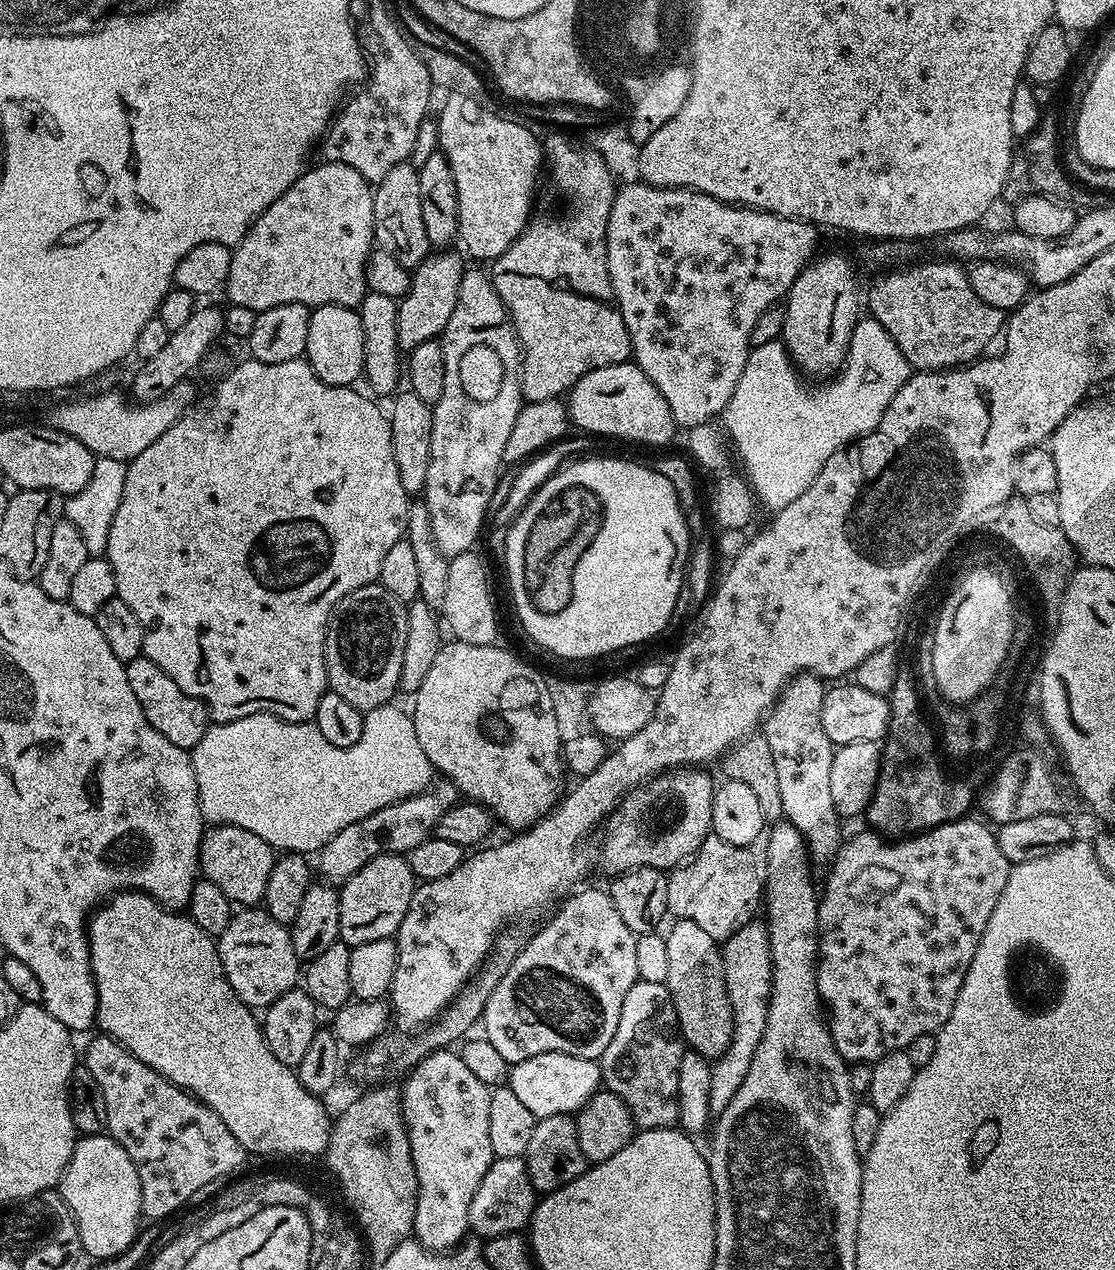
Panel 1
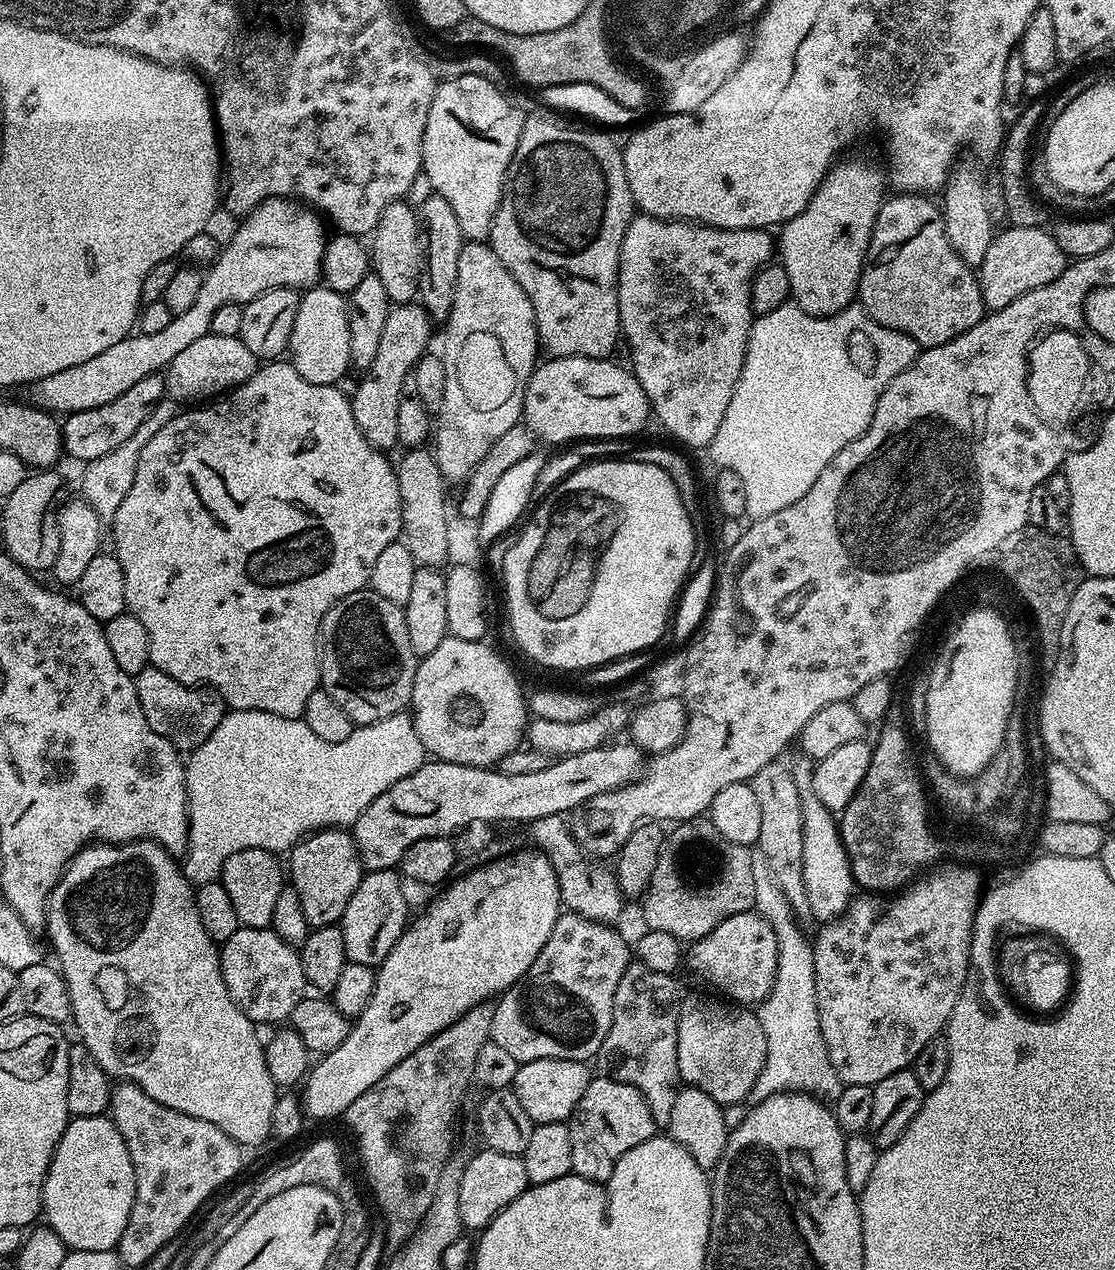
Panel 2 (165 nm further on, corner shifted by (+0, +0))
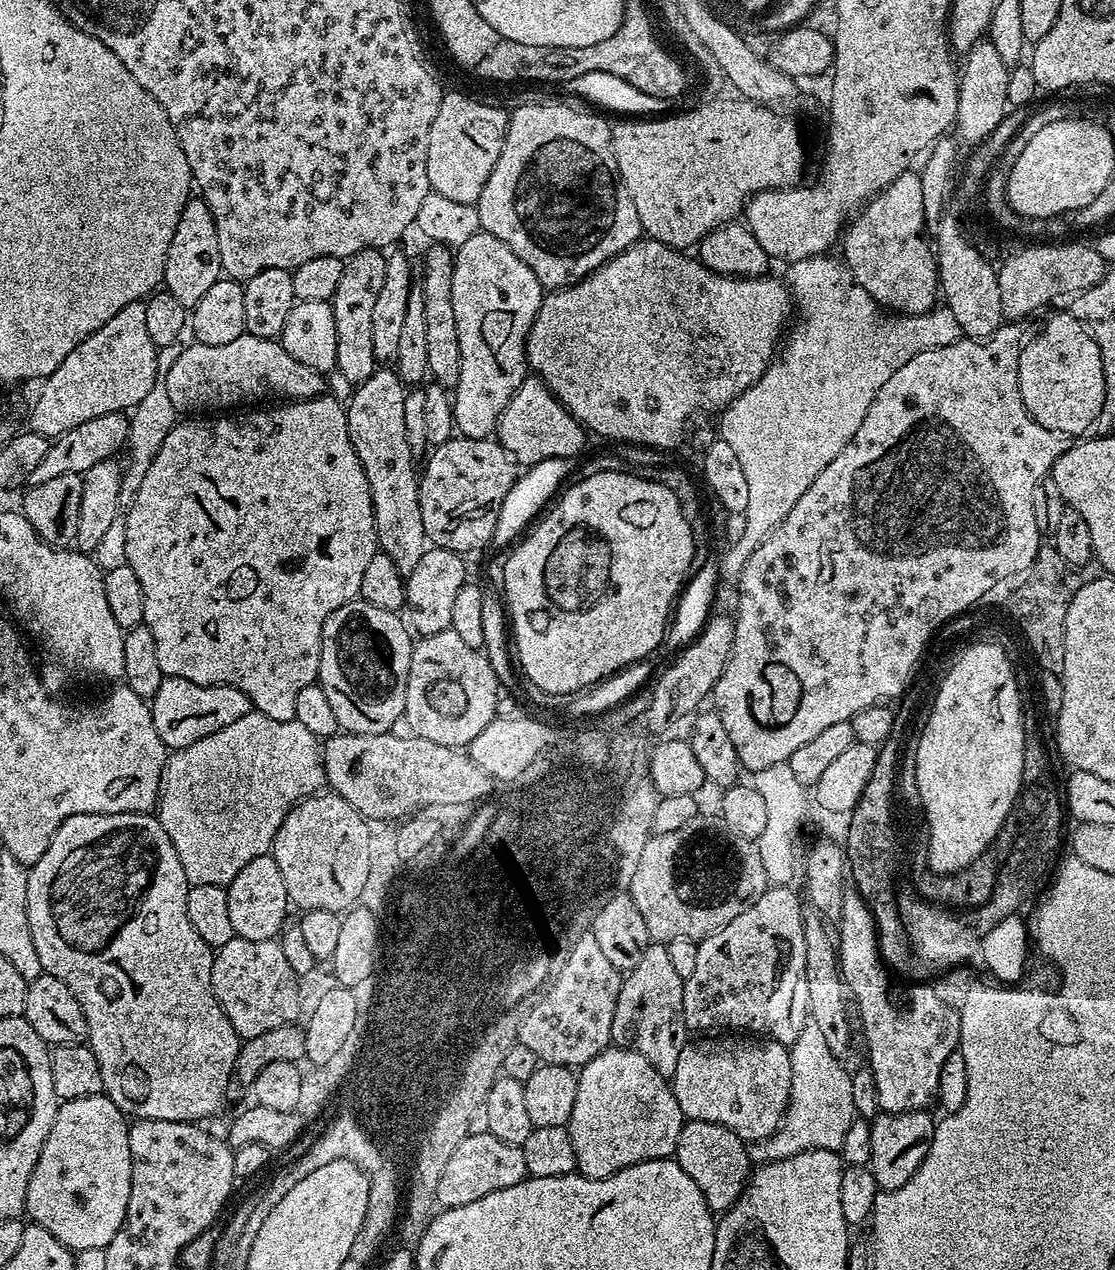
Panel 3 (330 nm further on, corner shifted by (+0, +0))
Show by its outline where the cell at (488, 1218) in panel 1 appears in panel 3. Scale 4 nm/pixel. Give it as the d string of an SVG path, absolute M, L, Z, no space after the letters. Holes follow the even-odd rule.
M488 1131L467 1135L450 1155L446 1170L439 1179L435 1203L441 1209L470 1206L470 1202L478 1202L478 1198L486 1198L486 1194L494 1194L494 1190L506 1190L506 1186L514 1186L527 1176L526 1158L521 1145L502 1142Z

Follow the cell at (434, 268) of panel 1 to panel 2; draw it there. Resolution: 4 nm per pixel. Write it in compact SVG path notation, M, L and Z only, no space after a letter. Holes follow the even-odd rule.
M419 302L410 304L397 304L389 307L386 327L382 330L382 339L378 345L378 355L374 362L363 373L360 385L356 388L356 393L351 393L352 413L354 422L358 422L358 430L375 448L389 450L388 448L397 447L398 444L398 402L404 396L404 383L406 378L412 375L412 369L416 363L423 358L429 351L428 343L432 340L432 327L434 321L425 310L424 305Z

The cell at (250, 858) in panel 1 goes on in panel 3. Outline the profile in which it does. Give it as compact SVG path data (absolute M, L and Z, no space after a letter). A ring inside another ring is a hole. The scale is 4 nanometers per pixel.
M271 854L246 862L246 866L238 870L238 878L226 887L230 898L230 923L234 925L237 936L254 942L276 940L289 919L290 901L286 882L282 882L282 870L278 870L278 862L274 862Z

